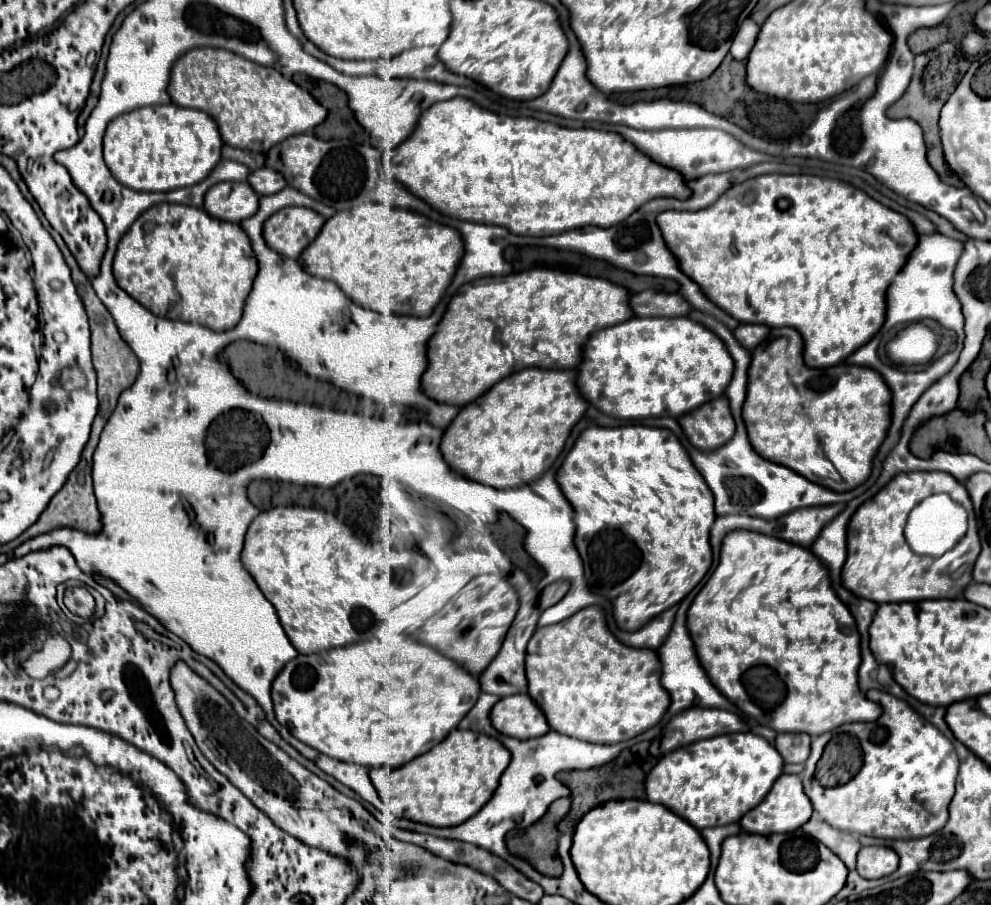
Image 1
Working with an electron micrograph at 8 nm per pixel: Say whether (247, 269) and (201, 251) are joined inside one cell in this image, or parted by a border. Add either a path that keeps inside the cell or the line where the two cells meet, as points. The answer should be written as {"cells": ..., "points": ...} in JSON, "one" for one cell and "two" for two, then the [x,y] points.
{"cells":"one","points":[[213,271]]}

